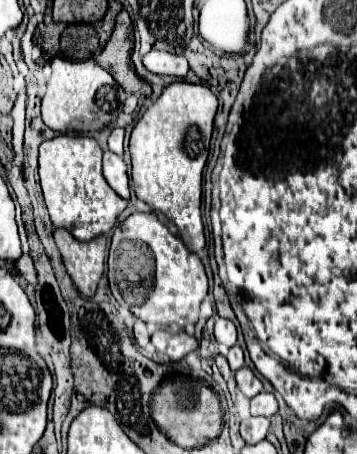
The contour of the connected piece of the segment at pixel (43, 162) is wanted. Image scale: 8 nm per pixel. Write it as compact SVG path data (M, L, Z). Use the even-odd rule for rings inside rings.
M59 135L43 141L39 147L39 177L43 187L43 197L55 227L65 227L77 241L91 241L97 235L109 233L117 224L119 213L127 207L127 201L121 199L105 181L101 173L101 147L93 137L73 137Z

